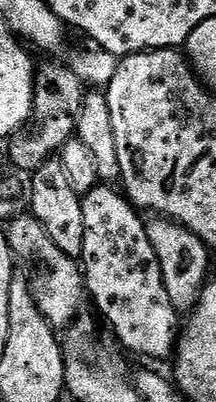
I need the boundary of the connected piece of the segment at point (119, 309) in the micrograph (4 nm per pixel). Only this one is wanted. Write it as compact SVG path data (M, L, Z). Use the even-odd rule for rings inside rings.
M98 185L83 196L83 253L79 260L85 276L88 298L93 299L97 311L109 322L117 339L129 351L137 355L146 355L149 359L165 359L174 354L179 338L179 313L175 305L171 305L171 297L167 297L167 285L163 285L163 273L159 265L159 257L155 257L155 249L151 249L151 241L145 232L147 223L136 207L120 190L109 185Z

